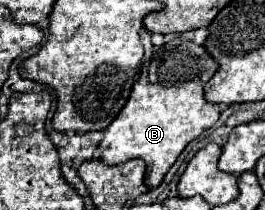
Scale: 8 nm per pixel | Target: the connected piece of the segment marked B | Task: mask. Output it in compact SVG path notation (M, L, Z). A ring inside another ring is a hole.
M181 37L165 43L157 55L141 65L139 79L135 81L127 103L103 131L105 137L97 145L99 161L105 165L117 165L139 157L147 163L145 185L149 189L157 187L187 143L213 127L219 119L219 105L213 105L203 97L203 87L215 71L217 63L201 45Z

